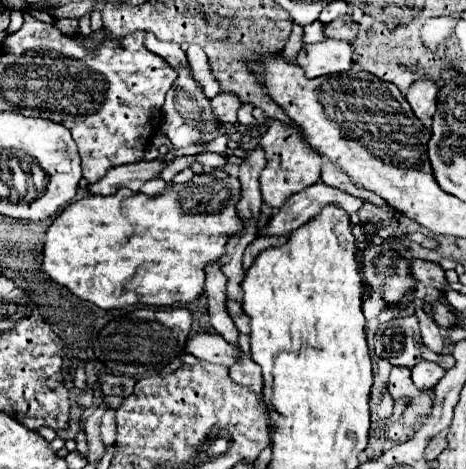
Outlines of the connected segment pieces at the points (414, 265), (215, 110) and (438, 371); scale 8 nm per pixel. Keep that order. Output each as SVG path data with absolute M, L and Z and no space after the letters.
M410 260L408 262L410 266L410 274L422 282L422 284L430 284L430 286L436 286L436 288L442 288L442 286L448 286L448 280L444 276L444 270L434 264L434 262L426 262L426 260Z
M218 94L210 100L212 114L216 116L218 124L236 124L236 112L240 108L240 100L232 94Z
M422 360L412 368L412 382L418 390L432 390L440 382L444 372L446 370L440 364Z

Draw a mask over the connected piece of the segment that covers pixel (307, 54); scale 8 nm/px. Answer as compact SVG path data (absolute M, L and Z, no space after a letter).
M328 38L318 44L302 46L296 64L300 64L308 78L348 72L352 66L352 44Z

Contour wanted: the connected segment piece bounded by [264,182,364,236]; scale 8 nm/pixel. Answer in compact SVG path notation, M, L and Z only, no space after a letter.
M316 182L308 188L304 188L302 192L294 194L280 210L278 214L272 216L272 220L268 222L264 234L272 236L272 234L290 234L292 230L304 226L308 220L316 218L324 206L328 204L336 204L338 208L344 208L344 212L354 214L356 210L362 208L362 200L354 198L342 190L330 188L324 182Z

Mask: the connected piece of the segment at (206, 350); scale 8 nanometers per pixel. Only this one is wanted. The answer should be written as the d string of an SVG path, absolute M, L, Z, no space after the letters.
M196 334L186 342L184 348L186 354L194 354L198 360L212 362L212 364L222 364L222 366L232 366L238 362L238 352L232 344L228 344L222 336L218 334Z

